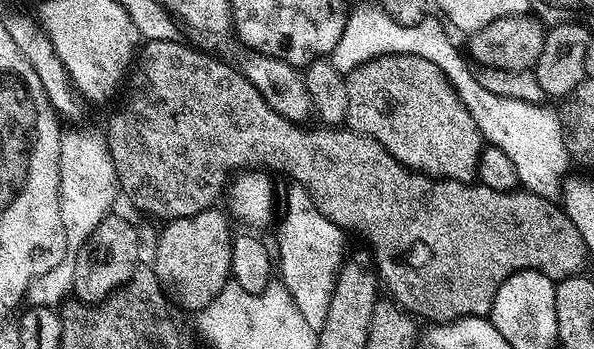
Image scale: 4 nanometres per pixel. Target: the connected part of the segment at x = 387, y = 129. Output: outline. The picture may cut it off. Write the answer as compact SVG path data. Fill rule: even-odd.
M404 52L375 56L346 73L349 90L346 127L352 132L372 136L393 158L397 158L405 167L415 172L424 172L441 180L476 179L478 160L481 149L485 146L483 135L473 122L465 105L459 101L459 95L451 89L447 79L425 58L407 56Z

